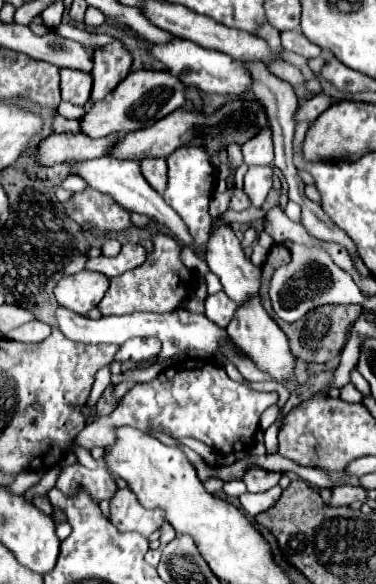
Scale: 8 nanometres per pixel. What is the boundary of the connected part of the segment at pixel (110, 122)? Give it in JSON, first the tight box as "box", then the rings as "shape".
{"box":[82,70,186,138],"shape":[[[138,70],[130,72],[126,80],[122,80],[104,100],[94,104],[86,118],[82,120],[84,134],[92,138],[102,138],[112,132],[134,132],[152,126],[156,120],[172,114],[174,110],[186,104],[186,88],[184,84],[172,76],[170,72],[158,70]]]}

